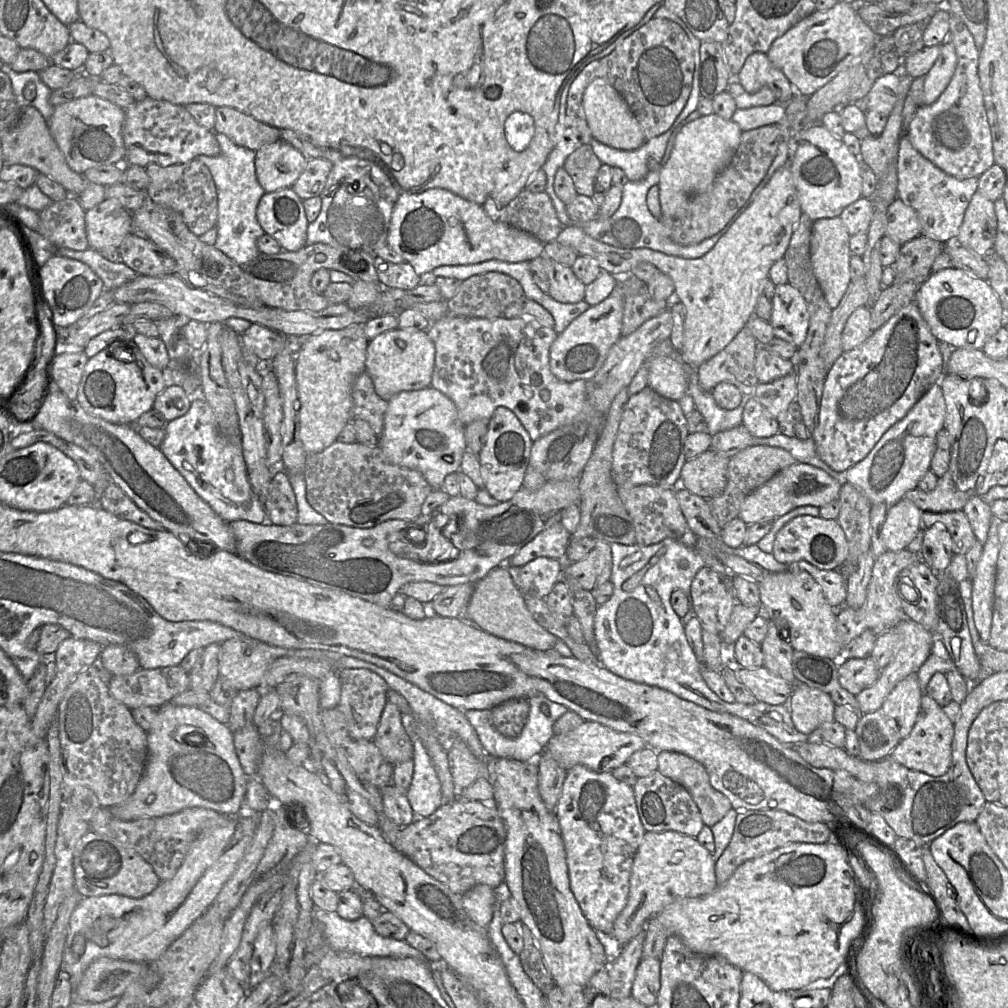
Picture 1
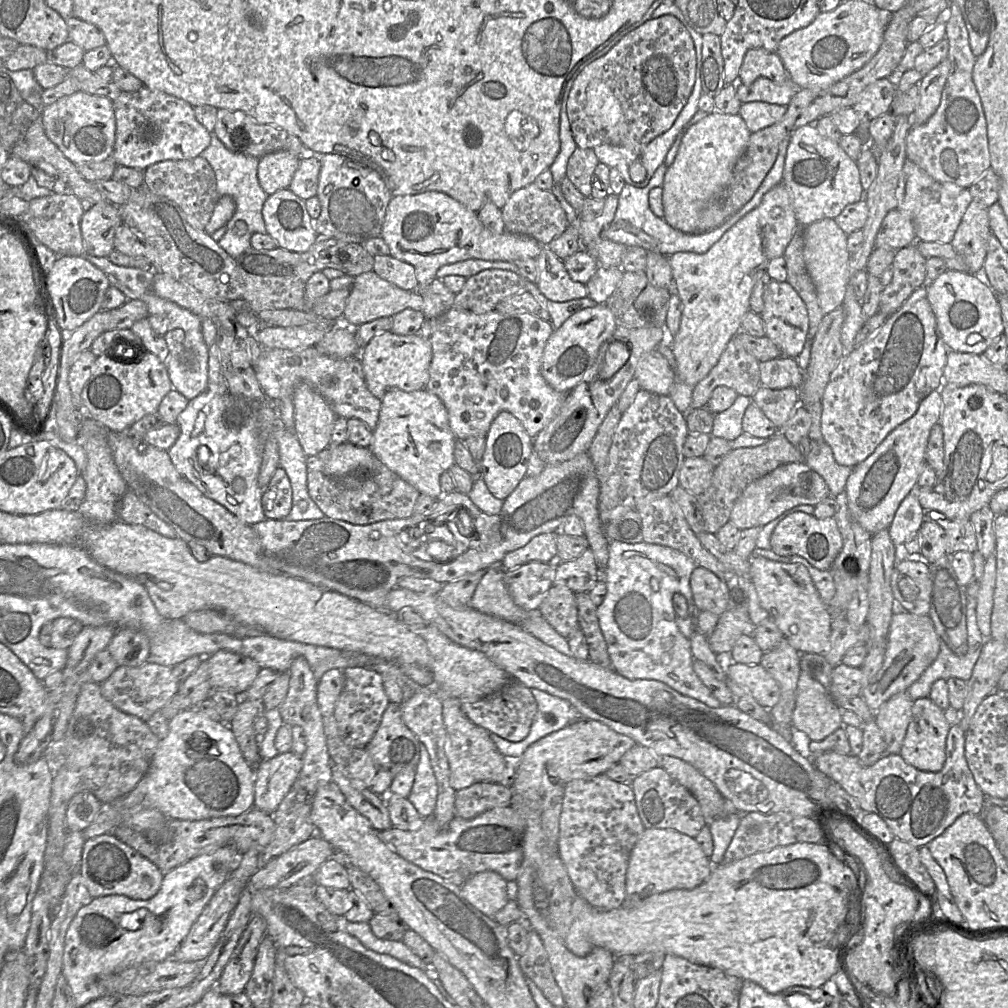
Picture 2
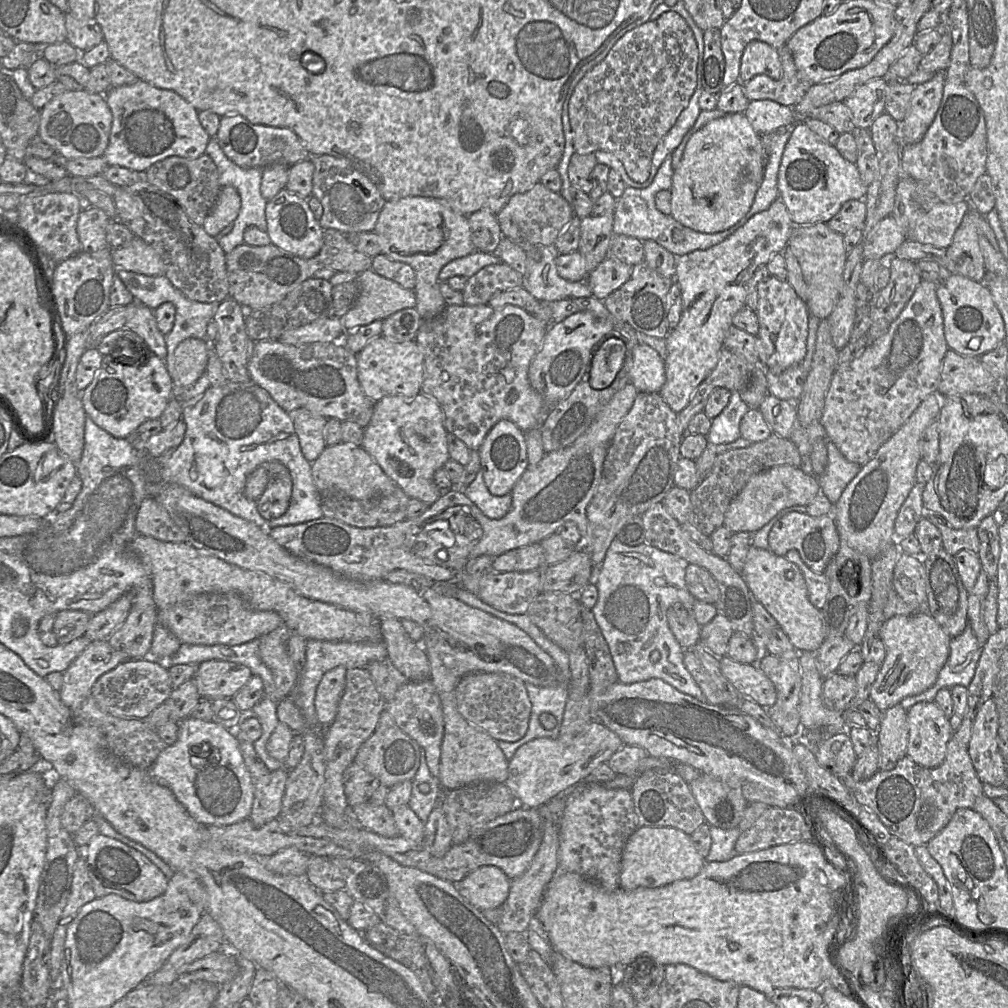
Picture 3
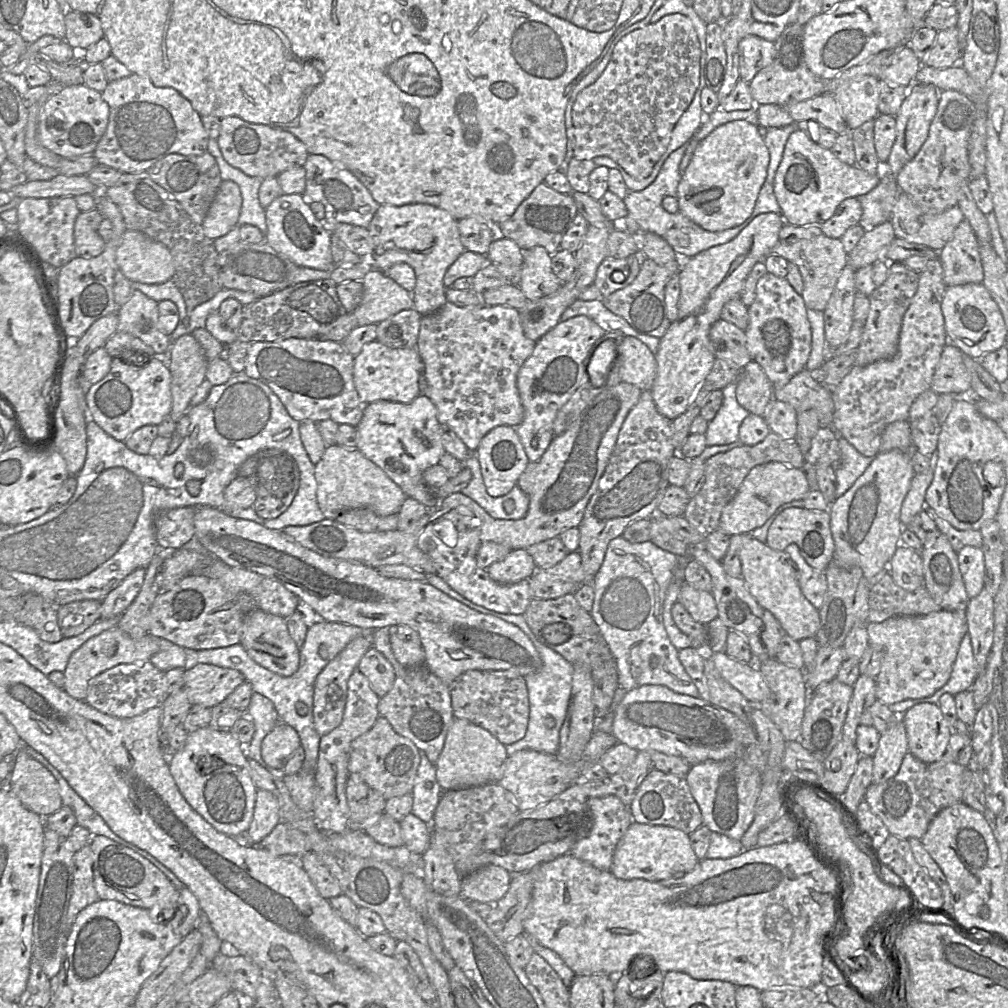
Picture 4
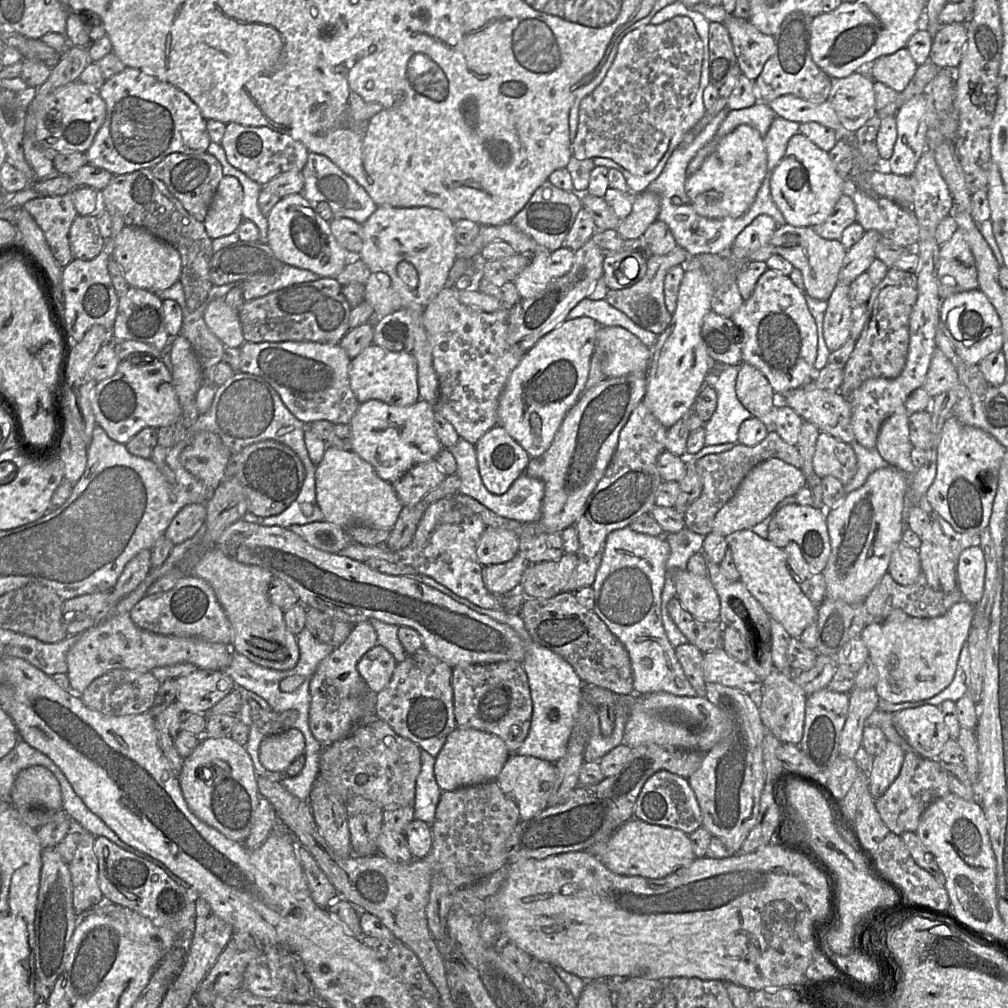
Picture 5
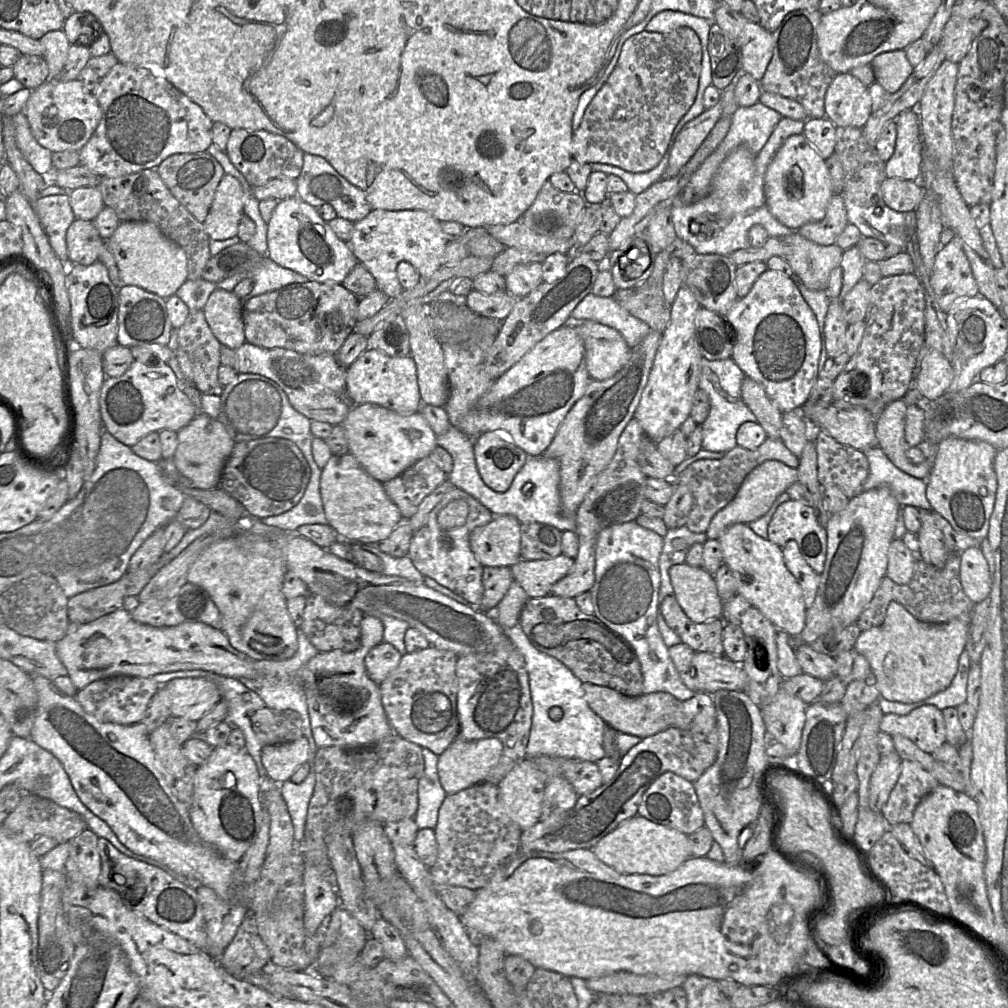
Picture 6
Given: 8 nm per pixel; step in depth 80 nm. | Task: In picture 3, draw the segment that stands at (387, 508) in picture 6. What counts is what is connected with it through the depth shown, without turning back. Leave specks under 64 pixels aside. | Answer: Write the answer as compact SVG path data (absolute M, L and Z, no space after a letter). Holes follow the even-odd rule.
M341 442L333 446L326 446L319 457L312 462L311 472L314 484L322 494L371 500L390 495L396 487L396 483L362 446L351 443Z

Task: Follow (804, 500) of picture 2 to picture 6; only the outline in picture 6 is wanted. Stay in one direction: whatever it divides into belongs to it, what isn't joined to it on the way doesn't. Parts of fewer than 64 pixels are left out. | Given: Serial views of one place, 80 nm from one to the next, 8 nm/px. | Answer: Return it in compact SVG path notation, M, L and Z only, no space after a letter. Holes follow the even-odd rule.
M767 460L754 468L744 479L734 499L712 518L706 531L709 539L718 539L731 525L736 523L748 524L764 516L779 495L798 481L798 471L777 460Z

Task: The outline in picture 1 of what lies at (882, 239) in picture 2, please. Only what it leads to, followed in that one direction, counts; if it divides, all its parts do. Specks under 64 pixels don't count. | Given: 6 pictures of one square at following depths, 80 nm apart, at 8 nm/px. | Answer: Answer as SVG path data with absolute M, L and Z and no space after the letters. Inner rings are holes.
M896 198L886 213L885 236L904 245L921 236L921 223L917 212Z

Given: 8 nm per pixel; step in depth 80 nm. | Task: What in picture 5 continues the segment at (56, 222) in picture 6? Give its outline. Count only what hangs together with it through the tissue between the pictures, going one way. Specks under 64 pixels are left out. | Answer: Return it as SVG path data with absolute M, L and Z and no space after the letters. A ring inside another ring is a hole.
M71 194L35 198L22 207L42 229L55 259L64 268L74 259L69 244L69 230L78 213Z

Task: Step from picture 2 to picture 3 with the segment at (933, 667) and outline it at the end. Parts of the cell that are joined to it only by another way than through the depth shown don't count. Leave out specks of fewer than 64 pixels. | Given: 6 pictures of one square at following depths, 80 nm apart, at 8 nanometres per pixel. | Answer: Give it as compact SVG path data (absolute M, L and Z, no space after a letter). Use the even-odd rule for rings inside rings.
M968 623L961 634L951 639L949 646L949 657L934 685L920 694L907 696L901 700L899 704L905 710L918 702L934 701L937 692L942 688L951 689L955 685L969 686L982 654L983 645L979 643Z

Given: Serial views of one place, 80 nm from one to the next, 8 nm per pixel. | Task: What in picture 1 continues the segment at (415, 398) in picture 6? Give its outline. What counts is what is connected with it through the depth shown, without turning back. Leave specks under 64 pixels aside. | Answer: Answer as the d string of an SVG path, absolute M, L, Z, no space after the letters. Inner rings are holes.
M392 329L369 341L366 352L365 371L373 381L375 392L389 401L402 391L420 390L431 385L435 365L435 345L426 330Z

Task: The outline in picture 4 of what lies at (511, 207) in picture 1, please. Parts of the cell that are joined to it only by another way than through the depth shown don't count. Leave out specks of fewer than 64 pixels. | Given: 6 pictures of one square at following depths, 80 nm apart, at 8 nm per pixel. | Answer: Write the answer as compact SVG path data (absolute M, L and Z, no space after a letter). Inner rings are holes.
M542 182L518 206L513 215L499 223L499 228L503 237L513 240L522 250L542 246L552 255L560 249L562 237L577 214L572 194L562 194Z

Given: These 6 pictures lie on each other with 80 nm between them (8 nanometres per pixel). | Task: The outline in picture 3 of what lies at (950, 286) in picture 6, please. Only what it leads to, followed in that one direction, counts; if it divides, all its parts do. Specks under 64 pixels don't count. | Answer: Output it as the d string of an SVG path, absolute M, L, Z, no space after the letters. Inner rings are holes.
M970 208L964 215L952 243L946 248L945 274L958 274L974 281L984 280L986 269L977 231L980 216L975 208Z

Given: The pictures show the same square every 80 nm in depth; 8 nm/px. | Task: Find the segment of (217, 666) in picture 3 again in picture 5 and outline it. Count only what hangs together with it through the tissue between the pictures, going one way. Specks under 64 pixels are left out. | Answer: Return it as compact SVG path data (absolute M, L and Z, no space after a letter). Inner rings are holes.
M200 668L176 678L176 682L176 701L184 711L198 714L207 714L236 687L234 680L224 671Z

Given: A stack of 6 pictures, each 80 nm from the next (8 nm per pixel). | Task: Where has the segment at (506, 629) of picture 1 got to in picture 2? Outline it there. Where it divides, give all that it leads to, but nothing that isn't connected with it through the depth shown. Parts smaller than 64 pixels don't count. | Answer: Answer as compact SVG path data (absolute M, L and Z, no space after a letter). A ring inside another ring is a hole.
M500 565L486 569L469 606L479 612L520 625L527 619L528 611L514 602L504 581L504 574L505 570Z

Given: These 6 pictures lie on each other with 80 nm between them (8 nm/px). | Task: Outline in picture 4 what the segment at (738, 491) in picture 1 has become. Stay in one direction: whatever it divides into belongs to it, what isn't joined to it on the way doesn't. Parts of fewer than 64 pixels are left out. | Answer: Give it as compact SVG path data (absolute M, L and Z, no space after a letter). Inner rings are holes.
M772 431L756 445L742 445L708 458L704 464L704 484L700 491L690 498L684 512L685 519L700 535L707 537L718 529L723 508L735 496L751 469L769 462L781 462L788 466L802 469L805 459L795 440L785 441Z

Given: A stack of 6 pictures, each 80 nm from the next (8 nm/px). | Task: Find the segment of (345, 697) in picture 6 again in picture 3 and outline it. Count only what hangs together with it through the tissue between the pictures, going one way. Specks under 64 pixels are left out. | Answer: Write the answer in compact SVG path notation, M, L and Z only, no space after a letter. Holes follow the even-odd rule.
M337 666L322 676L314 700L320 727L330 726L335 719L339 701L345 689L346 672L346 667Z

